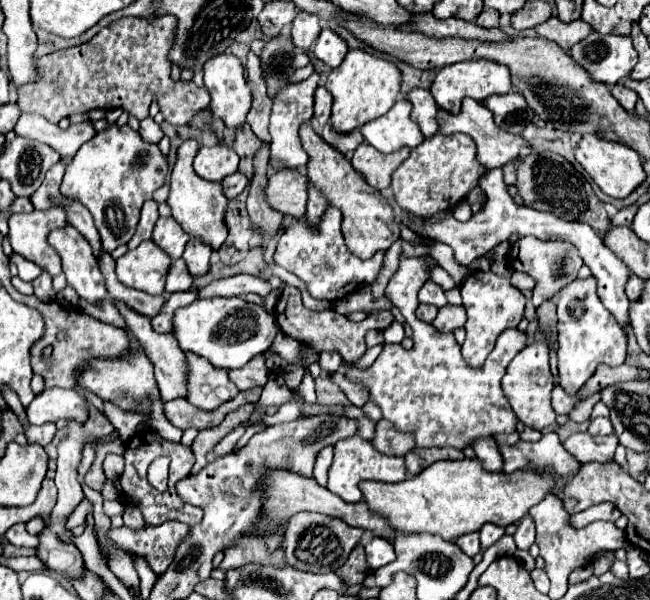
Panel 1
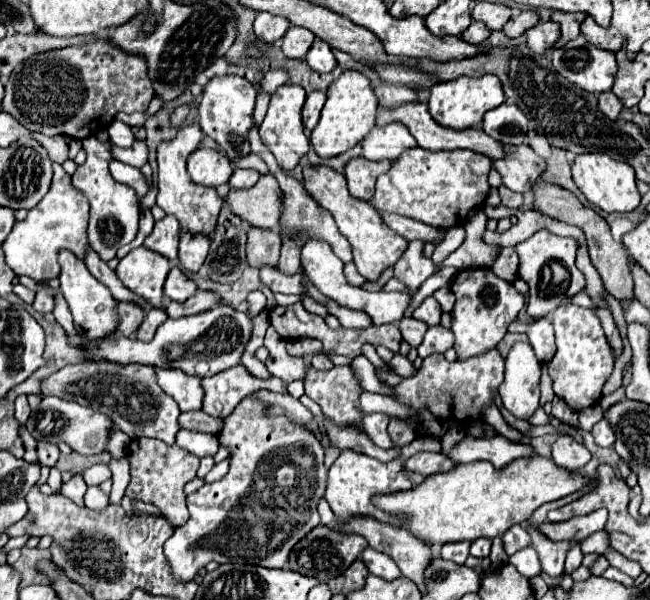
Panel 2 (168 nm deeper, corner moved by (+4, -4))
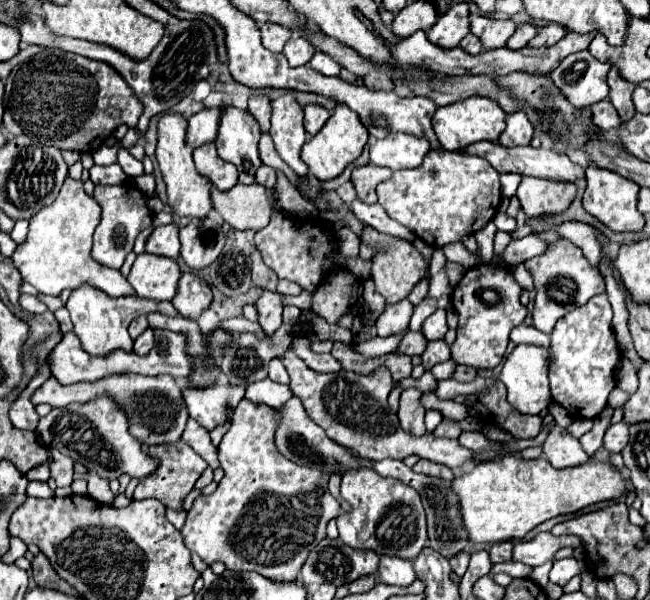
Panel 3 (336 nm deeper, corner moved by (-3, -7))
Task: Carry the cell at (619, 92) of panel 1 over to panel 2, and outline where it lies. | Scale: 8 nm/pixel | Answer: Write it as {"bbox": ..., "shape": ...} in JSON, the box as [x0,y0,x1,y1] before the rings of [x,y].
{"bbox":[598,91,622,121],"shape":[[[606,91],[606,93],[600,93],[600,95],[598,95],[598,107],[600,107],[600,111],[602,111],[608,119],[612,119],[612,121],[616,121],[616,119],[618,119],[618,113],[622,111],[620,99],[618,99],[612,91]]]}

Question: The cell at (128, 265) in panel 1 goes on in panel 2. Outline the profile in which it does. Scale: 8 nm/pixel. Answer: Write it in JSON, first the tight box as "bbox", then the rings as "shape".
{"bbox":[118,247,170,307],"shape":[[[146,247],[132,249],[124,259],[118,263],[118,277],[120,281],[134,291],[136,295],[144,297],[150,305],[160,307],[164,297],[164,281],[170,271],[170,261],[160,253],[148,251]]]}

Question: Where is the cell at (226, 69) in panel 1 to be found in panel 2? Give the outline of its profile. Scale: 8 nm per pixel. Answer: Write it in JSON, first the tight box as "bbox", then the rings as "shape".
{"bbox":[200,75,256,159],"shape":[[[238,75],[214,77],[204,87],[204,95],[200,99],[200,129],[212,137],[228,159],[238,159],[250,155],[248,131],[252,127],[252,111],[256,103],[256,89],[252,83]]]}

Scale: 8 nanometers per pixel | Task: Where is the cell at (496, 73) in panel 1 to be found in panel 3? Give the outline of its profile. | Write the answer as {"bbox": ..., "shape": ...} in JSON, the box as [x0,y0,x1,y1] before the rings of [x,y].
{"bbox":[433,96,507,150],"shape":[[[471,96],[471,98],[437,108],[437,112],[433,116],[433,128],[435,128],[435,134],[445,150],[459,150],[459,148],[465,148],[479,140],[497,142],[499,132],[503,132],[505,116],[507,114],[499,106],[499,102],[495,102],[487,96]]]}

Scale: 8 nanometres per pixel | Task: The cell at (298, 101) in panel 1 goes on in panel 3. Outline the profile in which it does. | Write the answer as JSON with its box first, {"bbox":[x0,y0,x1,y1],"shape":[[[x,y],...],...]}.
{"bbox":[271,94,309,176],"shape":[[[283,94],[273,100],[273,116],[271,116],[271,138],[275,142],[277,154],[287,162],[287,166],[305,176],[309,166],[301,160],[301,148],[307,140],[303,128],[303,108],[295,100],[293,94]]]}

